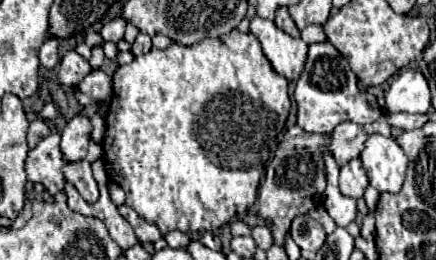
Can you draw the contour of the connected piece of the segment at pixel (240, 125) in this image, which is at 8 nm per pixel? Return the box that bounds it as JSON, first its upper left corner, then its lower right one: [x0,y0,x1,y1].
[102,29,292,233]

